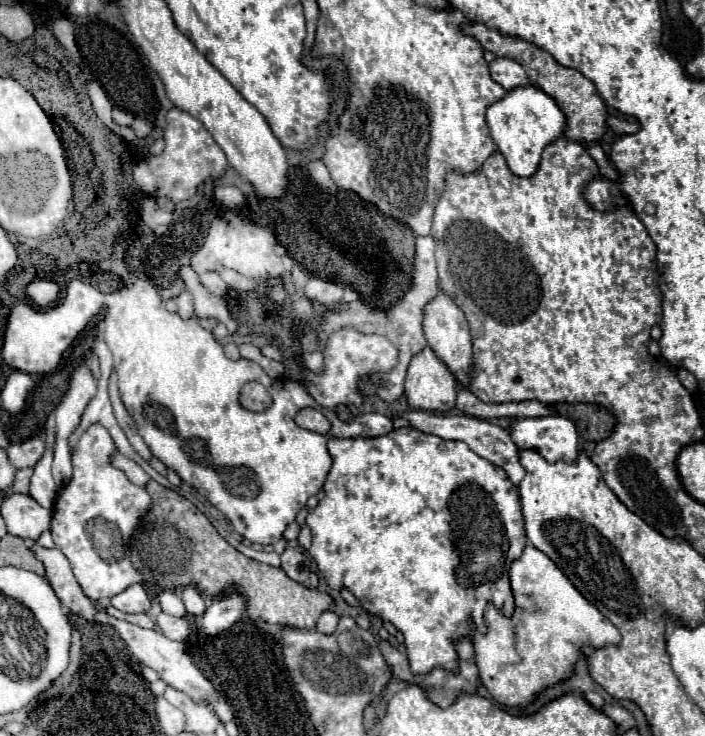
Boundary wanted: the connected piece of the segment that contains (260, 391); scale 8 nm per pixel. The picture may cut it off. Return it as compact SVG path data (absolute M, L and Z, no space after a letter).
M248 382L244 384L242 392L240 392L240 404L246 408L246 410L252 410L252 412L262 412L266 410L270 404L272 404L272 398L268 394L268 390L258 384L258 382Z

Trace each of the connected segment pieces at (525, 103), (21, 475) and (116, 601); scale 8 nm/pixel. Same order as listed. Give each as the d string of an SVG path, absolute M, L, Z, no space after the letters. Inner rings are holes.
M522 86L522 88L510 90L502 100L494 102L488 108L486 122L494 144L506 158L508 168L522 178L536 174L542 150L554 140L558 140L566 128L566 116L562 114L560 106L554 102L554 98L544 94L536 86Z
M32 468L18 470L18 472L16 472L16 478L14 478L14 486L12 486L12 490L20 492L20 494L28 494L28 484L30 484L30 478L32 478Z
M140 584L128 586L124 592L112 596L108 602L110 602L116 610L128 612L128 614L148 612L148 610L150 610L150 596L146 594L146 590L144 590Z

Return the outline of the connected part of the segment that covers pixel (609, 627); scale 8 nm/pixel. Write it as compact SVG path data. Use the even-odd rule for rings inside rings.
M526 544L524 554L512 562L509 571L516 598L512 618L504 618L494 606L488 606L484 614L488 634L482 636L472 628L472 644L480 680L492 698L505 707L522 710L542 690L574 674L576 662L584 658L584 646L604 648L618 644L622 636L596 606L578 594L566 574L538 548Z

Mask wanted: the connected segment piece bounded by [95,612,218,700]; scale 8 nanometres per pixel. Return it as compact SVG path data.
M98 612L95 616L95 620L100 624L110 624L112 627L118 630L120 638L126 642L126 648L128 652L144 666L150 666L152 670L158 672L158 676L172 688L188 694L190 698L194 700L216 700L218 698L218 692L214 690L214 686L204 678L204 674L192 664L190 656L186 654L186 648L184 644L180 642L174 642L174 640L168 640L162 632L156 632L156 630L144 630L140 626L134 626L134 624L128 624L128 622L122 622L107 613Z

